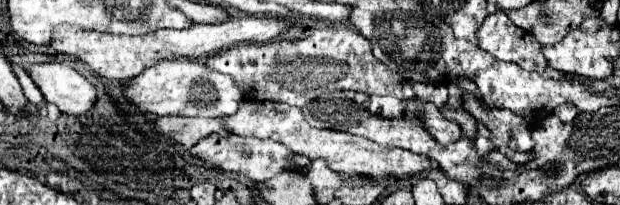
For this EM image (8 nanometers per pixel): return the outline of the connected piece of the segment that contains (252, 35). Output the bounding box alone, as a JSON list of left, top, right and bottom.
[54,17,286,81]

